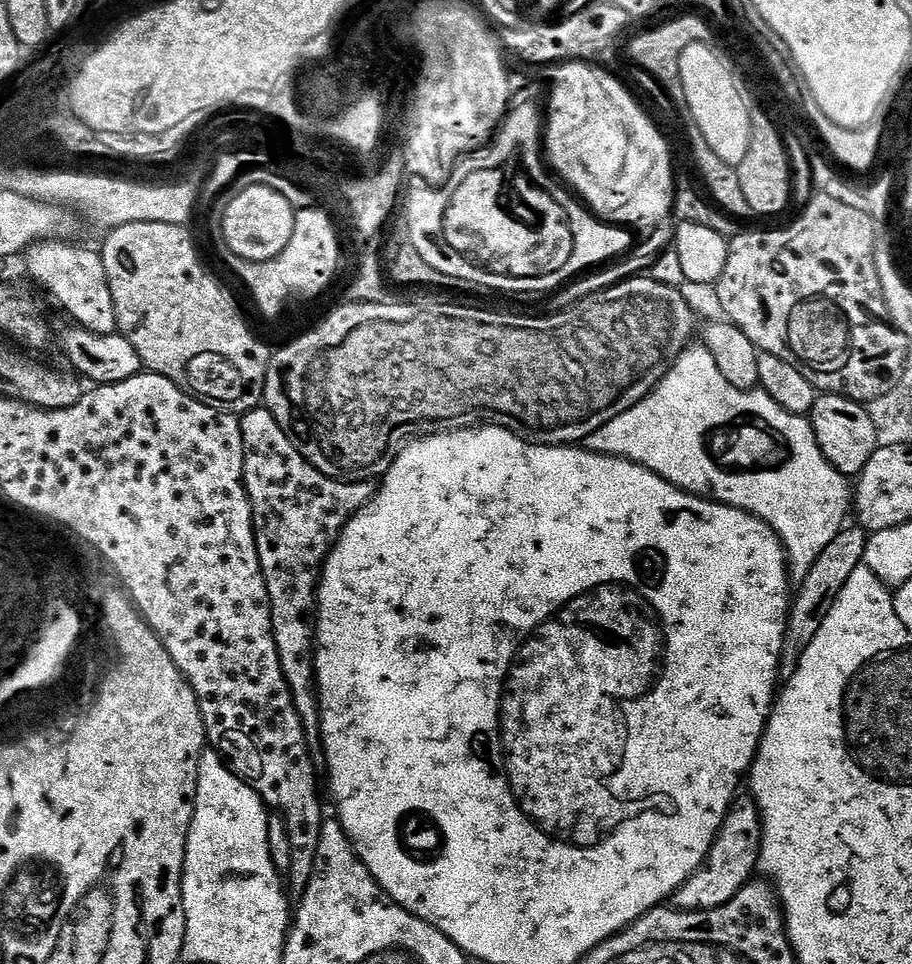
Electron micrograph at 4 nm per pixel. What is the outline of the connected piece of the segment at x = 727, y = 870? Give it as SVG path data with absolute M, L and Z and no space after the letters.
M748 794L737 795L724 816L722 826L703 866L675 893L675 907L681 912L701 912L733 900L743 890L744 885L753 879L757 871L761 835L760 812L756 808L756 801Z

